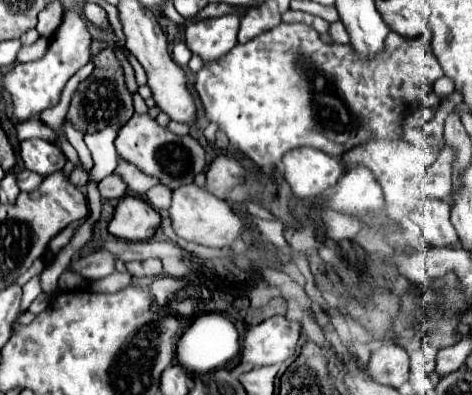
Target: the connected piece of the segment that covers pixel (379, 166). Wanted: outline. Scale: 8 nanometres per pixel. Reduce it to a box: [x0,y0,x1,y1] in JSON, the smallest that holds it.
[342,138,438,218]

